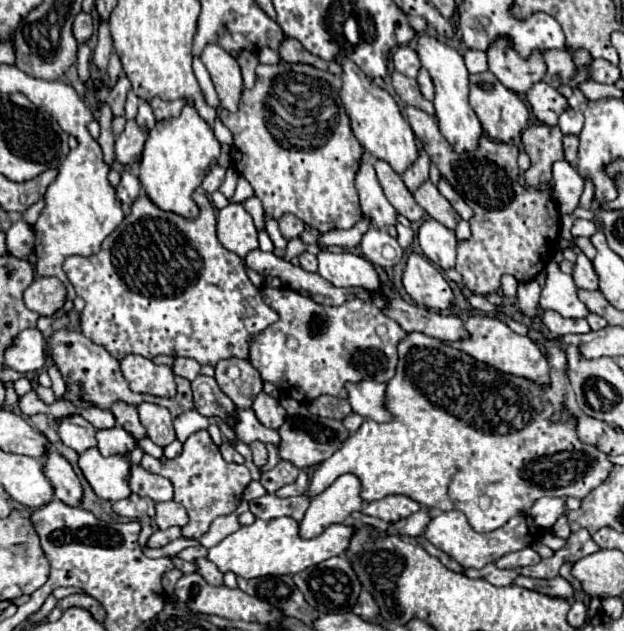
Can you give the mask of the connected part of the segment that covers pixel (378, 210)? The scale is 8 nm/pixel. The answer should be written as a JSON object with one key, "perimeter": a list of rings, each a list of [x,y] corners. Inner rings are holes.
{"perimeter":[[[366,152],[362,154],[360,168],[358,168],[358,174],[356,174],[356,190],[358,190],[358,196],[360,196],[360,208],[374,222],[374,228],[398,224],[398,212],[386,200],[382,186],[376,178],[374,166],[372,166]]]}

